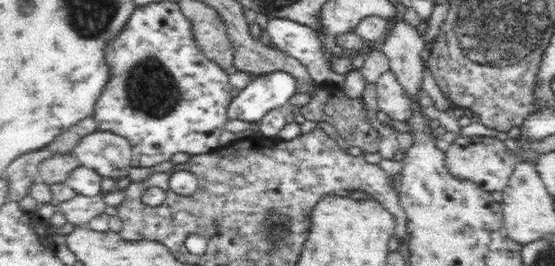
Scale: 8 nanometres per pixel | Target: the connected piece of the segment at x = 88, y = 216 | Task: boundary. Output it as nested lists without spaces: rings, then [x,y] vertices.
[[[76,194],[68,201],[60,202],[57,210],[64,214],[66,221],[76,227],[88,225],[94,217],[103,214],[106,204],[100,197]]]

